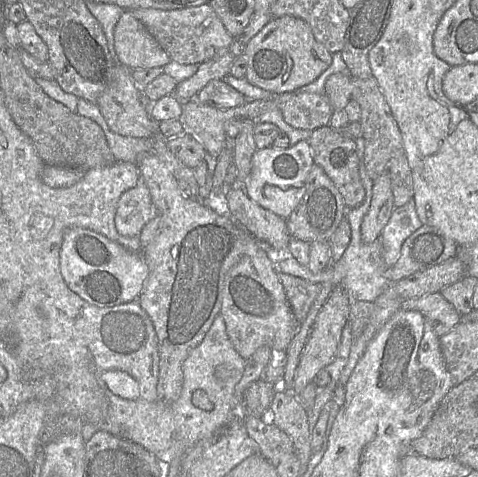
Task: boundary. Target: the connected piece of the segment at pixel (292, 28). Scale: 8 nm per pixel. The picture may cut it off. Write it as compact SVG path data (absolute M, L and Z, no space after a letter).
M294 16L272 20L247 44L246 80L274 95L293 92L316 80L332 62L332 54L313 36L309 24Z

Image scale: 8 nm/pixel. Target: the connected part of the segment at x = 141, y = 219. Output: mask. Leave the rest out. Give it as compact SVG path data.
M140 179L139 184L124 192L118 200L115 214L115 227L122 236L135 237L139 236L143 227L155 215L151 212L151 195L145 182Z

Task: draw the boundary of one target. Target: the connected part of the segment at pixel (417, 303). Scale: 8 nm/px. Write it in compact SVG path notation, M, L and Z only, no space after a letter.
M439 292L404 300L399 309L420 312L439 338L458 325L462 317Z

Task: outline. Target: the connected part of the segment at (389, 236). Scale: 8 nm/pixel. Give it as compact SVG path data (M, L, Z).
M413 198L405 205L393 209L390 219L381 233L383 260L387 269L399 259L404 241L421 226L423 224L417 215Z

